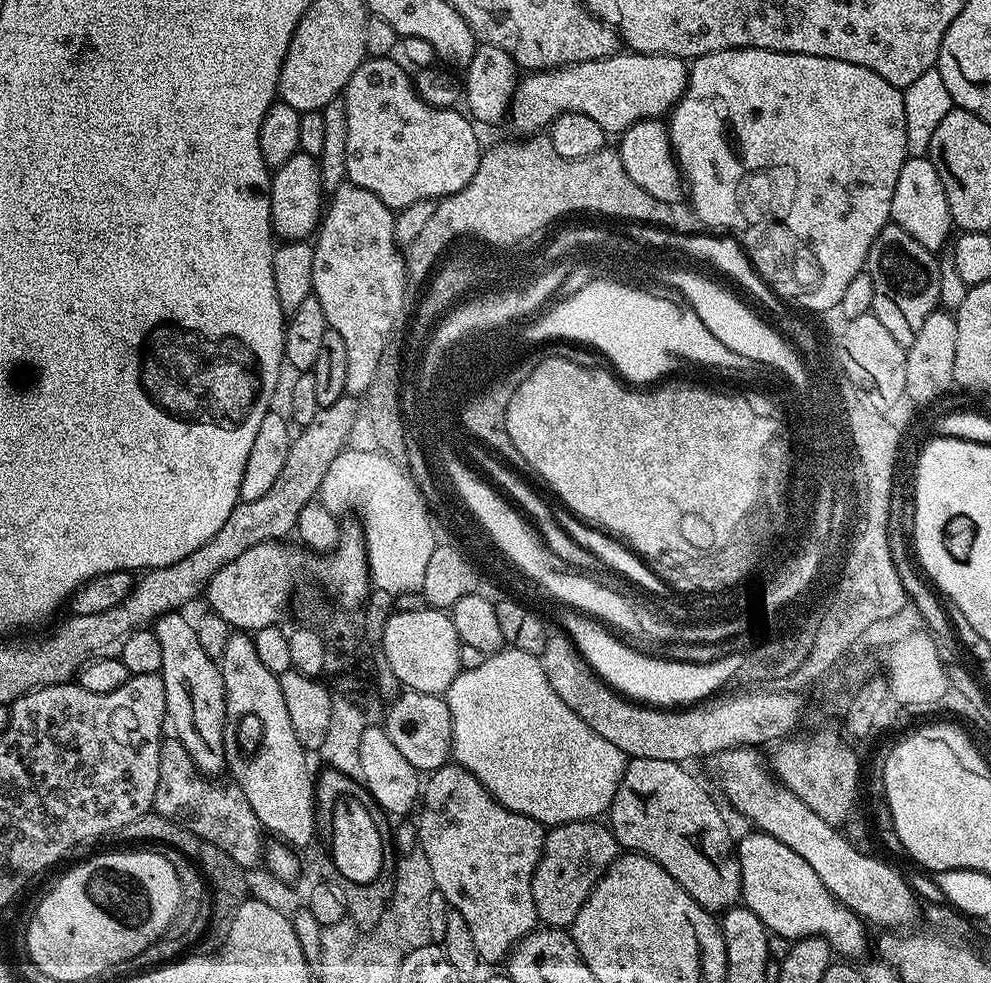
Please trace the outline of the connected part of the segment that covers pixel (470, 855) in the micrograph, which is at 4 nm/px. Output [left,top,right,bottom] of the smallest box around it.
[418,762,545,964]

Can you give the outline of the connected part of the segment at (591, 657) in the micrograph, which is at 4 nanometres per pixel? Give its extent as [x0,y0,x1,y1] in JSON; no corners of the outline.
[562,610,746,706]

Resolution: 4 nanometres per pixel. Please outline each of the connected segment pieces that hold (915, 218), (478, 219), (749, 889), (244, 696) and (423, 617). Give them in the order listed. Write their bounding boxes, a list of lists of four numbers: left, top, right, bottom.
[[890,156,953,253],[406,134,665,281],[736,830,868,958],[218,634,317,850],[379,607,462,696]]

